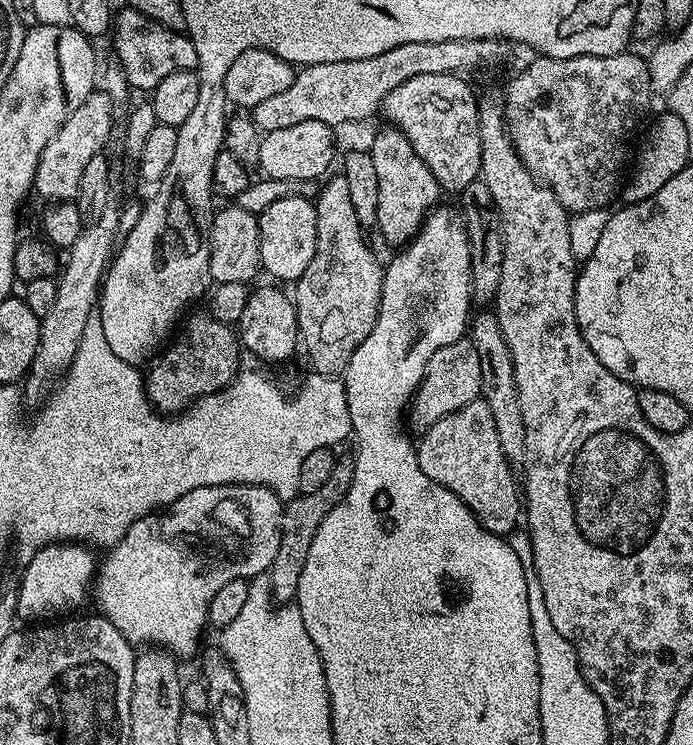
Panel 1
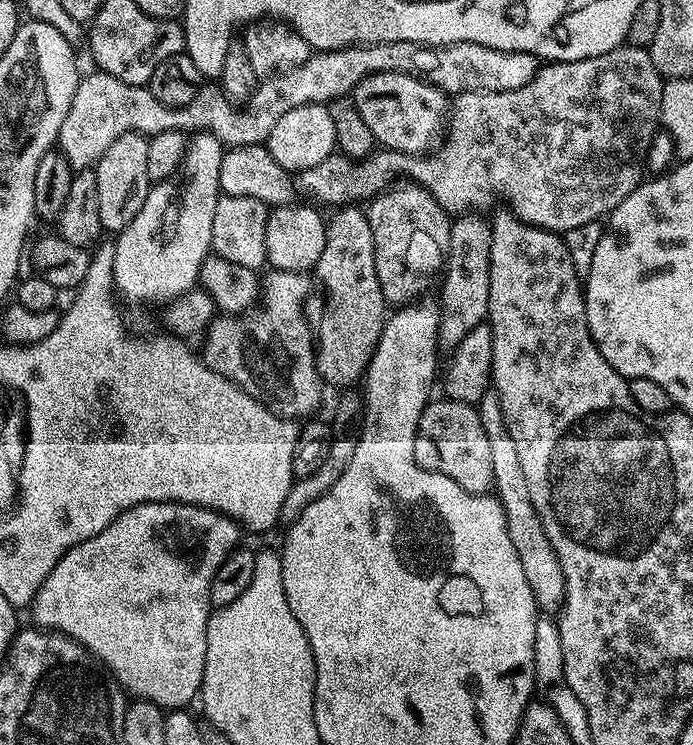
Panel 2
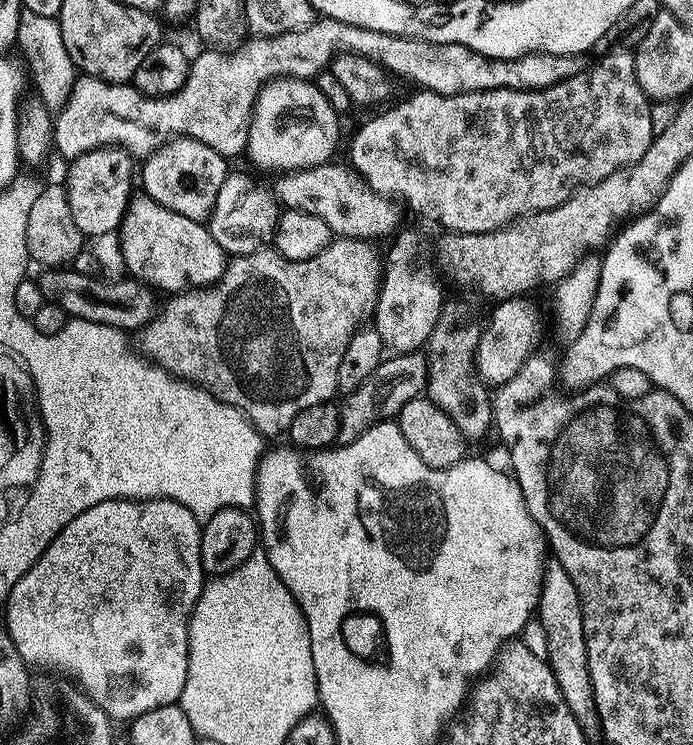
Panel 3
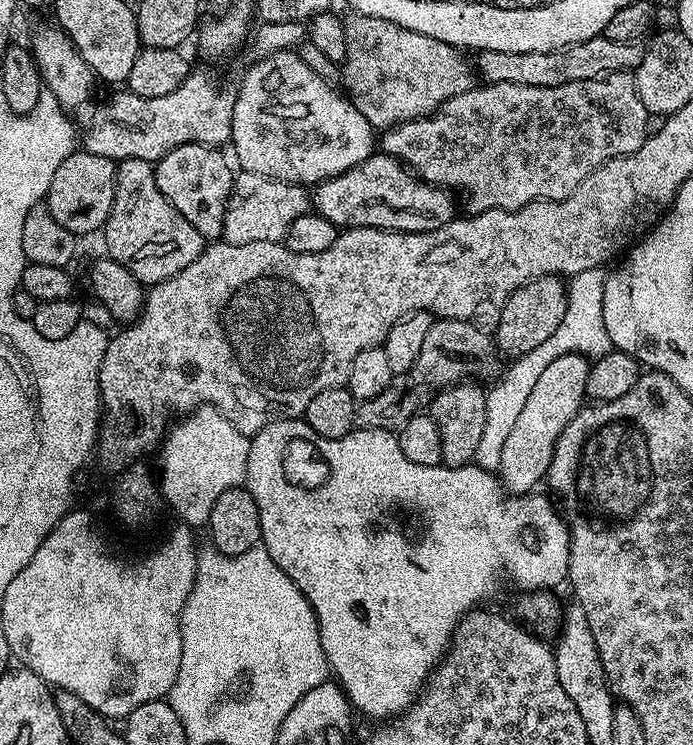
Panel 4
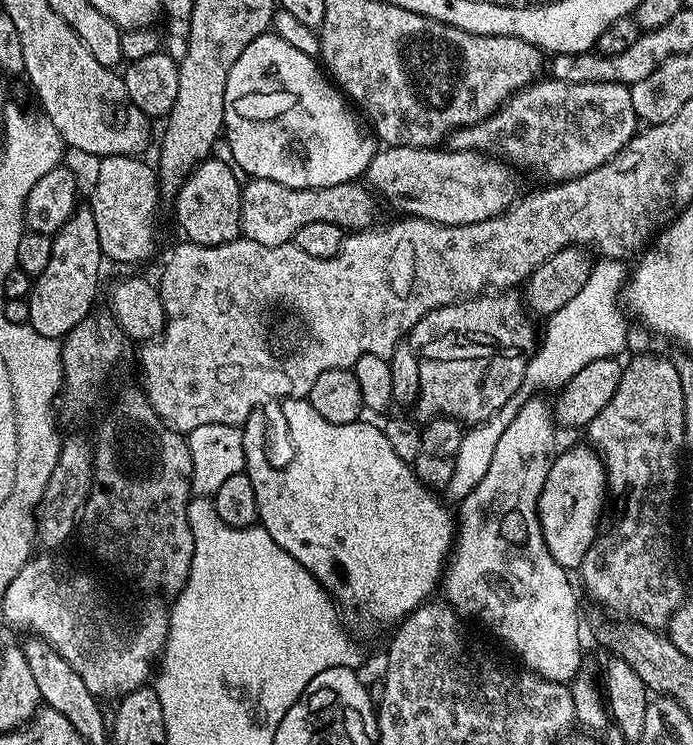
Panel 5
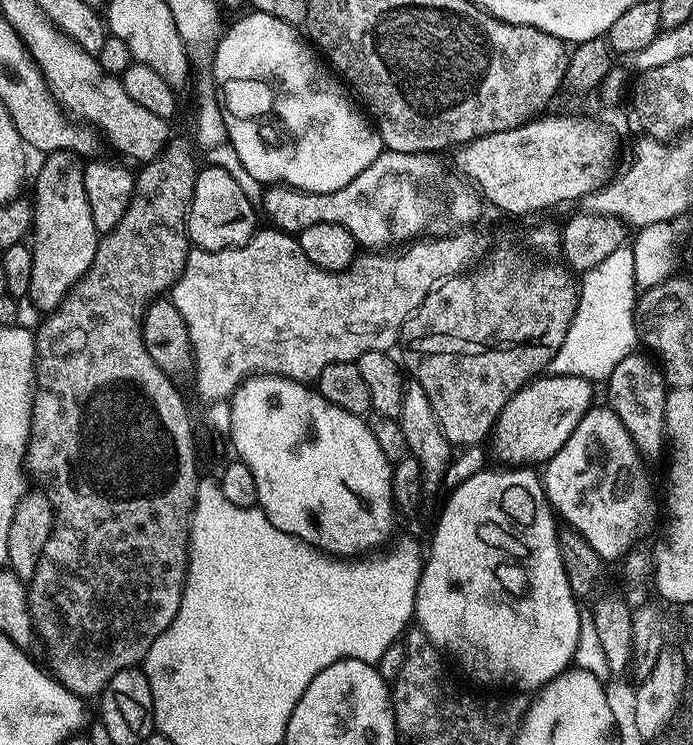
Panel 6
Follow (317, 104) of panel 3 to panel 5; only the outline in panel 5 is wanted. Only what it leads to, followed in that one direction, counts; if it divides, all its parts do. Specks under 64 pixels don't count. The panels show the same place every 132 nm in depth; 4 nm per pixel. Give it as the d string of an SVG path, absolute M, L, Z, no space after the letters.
M265 34L254 38L254 42L250 42L250 46L246 46L246 50L242 50L238 62L234 62L234 66L230 66L230 78L226 78L226 94L224 95L224 132L230 149L233 151L233 161L238 162L242 169L246 170L248 177L282 182L282 186L291 188L325 188L359 181L367 173L370 162L378 151L378 141L375 135L366 127L365 121L358 115L357 109L350 103L347 95L329 79L325 69L313 57L302 54L302 50L296 49L295 46L290 46L290 42L286 42L286 38L275 34Z

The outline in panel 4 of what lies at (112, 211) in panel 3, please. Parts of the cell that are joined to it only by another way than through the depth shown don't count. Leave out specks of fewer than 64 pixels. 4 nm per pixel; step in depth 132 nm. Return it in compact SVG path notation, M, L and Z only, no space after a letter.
M80 148L74 150L55 170L44 203L55 221L72 235L103 229L113 206L115 161L90 154Z

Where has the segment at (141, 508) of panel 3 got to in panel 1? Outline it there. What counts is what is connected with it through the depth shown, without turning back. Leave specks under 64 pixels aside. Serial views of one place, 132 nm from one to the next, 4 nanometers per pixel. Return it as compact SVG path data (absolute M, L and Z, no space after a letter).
M223 484L222 486L202 486L198 490L190 490L190 494L182 494L173 504L169 504L159 514L143 516L138 522L126 530L126 534L118 541L114 547L107 549L105 560L99 561L94 577L94 600L99 615L110 621L117 630L128 639L128 643L133 646L163 646L177 658L192 656L199 646L200 631L208 624L208 607L210 598L218 594L218 589L226 586L226 582L231 580L248 580L254 576L263 576L274 562L274 554L278 554L280 545L280 513L282 502L276 494L268 488L263 488L257 484Z

